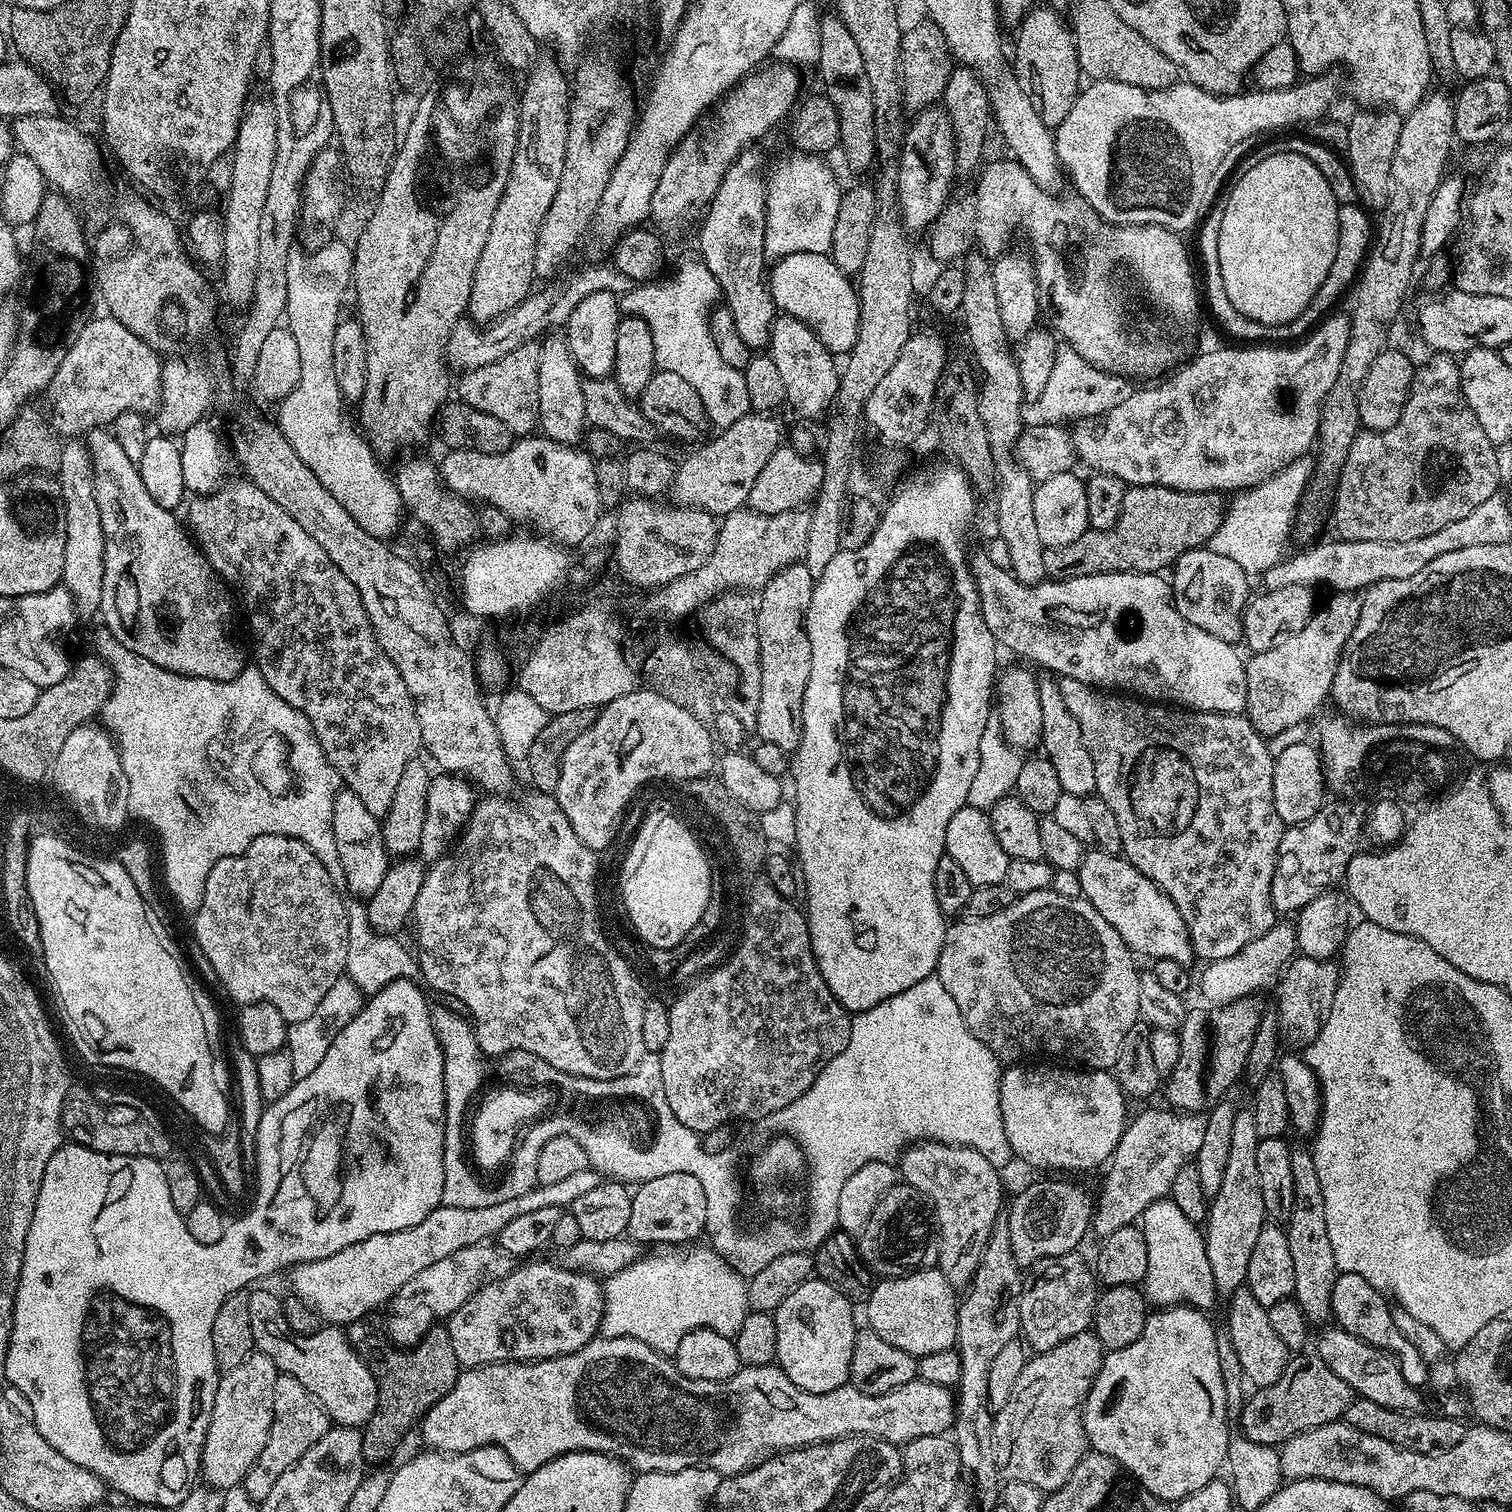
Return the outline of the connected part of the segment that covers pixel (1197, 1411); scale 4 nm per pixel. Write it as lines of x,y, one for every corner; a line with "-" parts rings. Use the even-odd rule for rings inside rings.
1184,1304
1176,1307
1157,1307
1149,1311
1148,1321
1139,1338
1130,1342
1130,1346
1113,1348
1105,1355
1098,1374
1092,1379
1092,1389
1084,1403
1084,1425
1091,1451
1114,1458
1131,1479
1165,1502
1179,1502
1194,1494
1194,1490
1202,1490
1202,1486
1221,1475
1220,1472
1228,1458
1228,1388
1224,1385
1224,1368
1220,1365
1220,1344
1216,1341
1216,1328
1204,1316
1207,1315
1201,1309

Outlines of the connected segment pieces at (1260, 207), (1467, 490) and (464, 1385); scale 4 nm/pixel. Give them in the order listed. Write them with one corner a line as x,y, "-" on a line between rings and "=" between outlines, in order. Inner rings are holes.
1269,151
1268,156
1261,158
1257,164
1252,164
1236,180
1236,185
1228,192
1228,200
1223,201
1224,213
1222,214
1222,230
1218,230
1218,266
1222,274
1222,286
1226,290
1226,298
1230,298
1230,306
1242,314
1245,321
1256,324
1288,324
1301,315
1307,313
1310,302
1318,294
1318,286
1326,282
1326,274
1330,274
1330,266
1334,266
1334,254
1338,254
1338,234
1342,227
1340,212
1336,209
1336,196
1332,193
1333,181
1310,162
1302,154
1289,152
=
1432,354
1432,357
1425,362
1424,365
1415,369
1412,377
1412,385
1410,386
1410,394
1406,398
1406,406
1402,410
1402,418
1398,418
1398,422
1394,422
1394,426
1390,426
1390,430
1385,432
1369,432
1361,431
1355,442
1352,443
1350,454
1346,454
1346,462
1340,471
1340,479
1336,481
1334,495
1336,495
1336,505
1332,508
1332,520
1336,523
1335,535
1341,540
1359,541
1377,541
1385,539
1391,542
1409,541
1410,538
1425,537
1426,534
1432,534
1436,530
1441,530
1444,526
1455,522
1460,518
1474,510
1476,506
1481,505
1498,492
1500,488
1500,460
1496,457
1498,452
1497,445
1490,442
1490,438
1486,438
1486,434
1482,430
1482,426
1478,423
1478,418
1474,418
1474,410
1470,410
1470,406
1466,402
1466,398
1462,394
1462,386
1460,385
1460,365
1451,355
=
601,1335
599,1338
593,1338
593,1340
586,1346
582,1346
582,1350
574,1350
570,1354
565,1356
555,1356
549,1360
534,1360
531,1362
505,1362
503,1364
484,1364
481,1368
469,1368
467,1370
461,1371
458,1382
454,1382
454,1386
450,1390
450,1394
446,1394
446,1398
442,1398
437,1404
430,1409
423,1420
419,1421
418,1424
418,1433
425,1440
427,1447
434,1452
473,1452
475,1448
485,1448
488,1444
495,1444
496,1447
502,1449
504,1453
510,1457
510,1459
516,1464
516,1467
520,1469
521,1473
527,1474
538,1470
546,1462
550,1462
554,1458
559,1456
565,1456
571,1452
601,1452
607,1456
612,1456
615,1460
622,1460
625,1464
628,1465
629,1469
635,1470
637,1473
641,1472
677,1472
678,1470
686,1470
687,1468
709,1468
715,1472
720,1473
721,1477
727,1478
730,1476
737,1476
740,1472
747,1472
748,1469
753,1468
756,1464
760,1463
761,1460
766,1460
770,1456
776,1455
777,1452
791,1452
794,1448
808,1448
812,1444
824,1444
828,1440
840,1440
843,1436
873,1436
879,1440
885,1440
891,1444
897,1446
903,1446
914,1442
914,1438
922,1438
923,1436
943,1436
949,1431
956,1423
956,1398
953,1392
953,1389
947,1388
946,1386
938,1386
934,1382
926,1382
919,1378
906,1382
906,1386
898,1386
898,1390
890,1390
886,1394
862,1394
858,1389
851,1386
845,1386
839,1388
838,1390
830,1390
826,1394
810,1394
806,1390
802,1390
798,1386
794,1386
794,1382
790,1382
790,1378
786,1378
786,1374
779,1366
775,1363
767,1364
766,1366
754,1366
753,1368
741,1367
738,1374
734,1374
734,1378
729,1380
723,1380
722,1383
710,1382
709,1380
691,1380
685,1376
680,1375
680,1371
674,1366
673,1361
669,1359
667,1355
664,1355
660,1352
656,1352
650,1346
634,1337
608,1337

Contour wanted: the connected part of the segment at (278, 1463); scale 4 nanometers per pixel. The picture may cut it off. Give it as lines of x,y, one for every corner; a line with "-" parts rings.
287,1374
277,1375
270,1434
266,1438
266,1446
262,1446
262,1454
258,1454
254,1466
250,1466
244,1475
242,1487
248,1497
257,1502
264,1500
274,1487
274,1482
278,1482
278,1478
282,1478
282,1474
286,1474
286,1470
290,1470
290,1466
294,1466
294,1462
298,1462
298,1458
302,1458
302,1454
306,1454
306,1450
310,1450
310,1446
314,1446
314,1442
318,1442
318,1438
322,1438
329,1427
326,1410
314,1398
314,1394
310,1394
310,1390
306,1390
298,1378

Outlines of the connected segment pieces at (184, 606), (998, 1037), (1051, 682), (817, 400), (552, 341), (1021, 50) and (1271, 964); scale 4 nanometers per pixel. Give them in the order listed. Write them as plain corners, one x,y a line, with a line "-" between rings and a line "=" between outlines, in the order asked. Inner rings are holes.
103,427
92,429
87,433
86,447
89,456
92,457
92,481
96,491
98,514
102,522
102,534
104,535
102,602
98,613
99,619
104,619
103,627
114,639
122,642
122,646
126,646
126,650
134,650
134,654
154,662
154,666
162,666
168,672
177,672
183,676
206,678
207,680
233,680
239,672
244,671
246,661
244,661
244,652
236,645
236,636
232,633
232,600
228,597
229,589
226,587
225,581
221,580
216,575
216,571
209,566
208,559
204,557
204,553
200,551
196,541
192,539
189,529
181,521
181,525
176,521
177,513
173,509
158,506
158,502
154,502
154,498
150,498
146,486
142,486
139,467
134,462
130,462
130,458
126,458
122,446
118,446
111,431
105,430
=
1051,890
1043,892
1026,892
1017,895
1016,901
1006,910
998,910
998,914
990,914
990,918
960,918
949,923
944,930
942,954
936,963
935,975
946,986
950,998
954,998
966,1026
1001,1062
1020,1062
1025,1058
1036,1058
1039,1052
1048,1056
1064,1055
1068,1060
1077,1060
1077,1065
1088,1070
1108,1070
1115,1065
1118,1050
1122,1050
1122,1038
1140,1020
1140,1007
1138,1006
1138,986
1140,985
1140,972
1136,968
1137,957
1133,951
1124,944
1118,931
1102,918
1094,906
1081,898
1064,898
=
1040,674
1036,676
1036,682
1039,705
1042,710
1039,747
1042,749
1043,755
1048,757
1050,766
1054,766
1054,770
1058,774
1058,782
1062,782
1064,794
1087,798
1095,793
1096,779
1090,750
1086,750
1086,742
1082,742
1082,729
1078,727
1074,714
1070,714
1066,701
1062,699
1060,680
1052,674
=
777,315
772,323
772,337
767,351
774,358
774,366
782,377
782,386
786,386
785,401
793,404
808,420
827,417
839,388
841,373
836,366
837,357
828,351
819,338
801,320
793,316
=
563,335
543,337
538,362
538,428
549,440
576,446
586,432
586,402
582,398
582,371
572,356
571,346
=
1034,6
1015,29
1014,71
1018,86
1022,86
1022,94
1026,94
1034,110
1038,110
1038,118
1042,118
1042,122
1053,130
1063,122
1066,114
1070,114
1070,106
1074,106
1082,91
1076,39
1072,37
1071,27
1060,16
1055,8
=
1278,922
1266,930
1266,934
1254,938
1252,942
1246,942
1246,946
1242,946
1242,950
1236,954
1230,954
1230,958
1207,961
1200,972
1200,992
1212,1006
1247,1000
1256,994
1252,992
1266,987
1271,980
1273,983
1297,952
1295,927
1291,923

